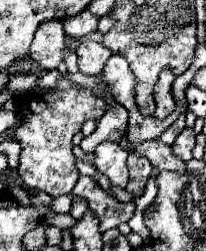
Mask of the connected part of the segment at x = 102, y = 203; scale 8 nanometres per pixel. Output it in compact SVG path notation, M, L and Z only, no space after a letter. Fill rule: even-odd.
M79 177L75 189L93 189L85 193L85 199L89 203L89 209L95 217L99 217L99 231L105 233L121 223L127 223L135 211L133 203L121 203L115 197L107 195L101 187L95 185L91 177Z

